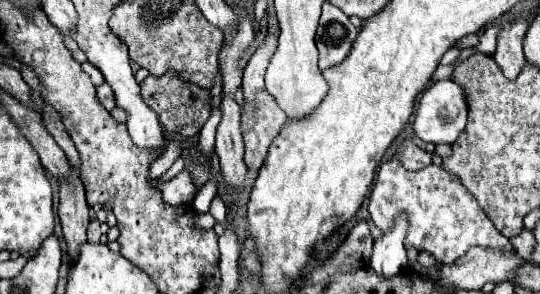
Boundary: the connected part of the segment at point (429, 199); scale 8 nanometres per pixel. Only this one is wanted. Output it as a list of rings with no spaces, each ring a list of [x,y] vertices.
[[[398,156],[384,162],[372,186],[368,212],[374,226],[380,228],[382,232],[392,230],[394,218],[398,214],[406,214],[410,222],[408,234],[404,238],[406,250],[408,248],[414,248],[418,252],[426,250],[440,264],[450,264],[458,260],[472,246],[492,248],[500,252],[514,252],[510,240],[494,228],[484,210],[472,198],[472,194],[468,194],[466,188],[462,188],[462,184],[456,180],[456,176],[450,176],[442,166],[438,168],[430,164],[420,172],[410,172],[400,164]]]

